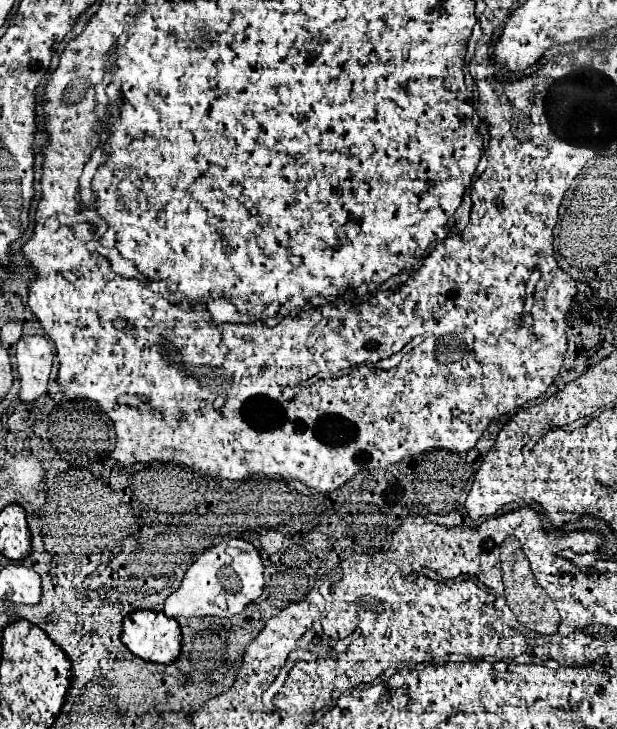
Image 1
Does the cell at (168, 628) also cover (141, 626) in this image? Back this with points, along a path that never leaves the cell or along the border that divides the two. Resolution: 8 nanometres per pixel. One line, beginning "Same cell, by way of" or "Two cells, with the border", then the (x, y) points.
Same cell, by way of (153, 632)

